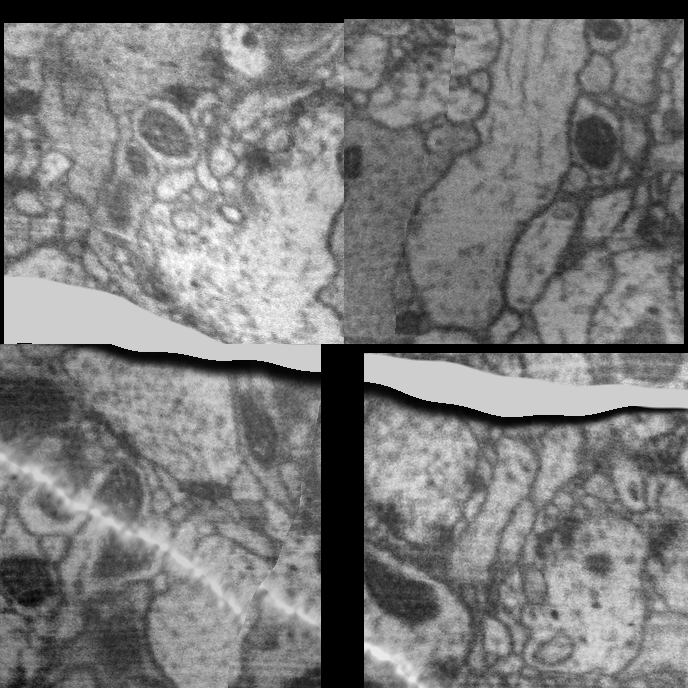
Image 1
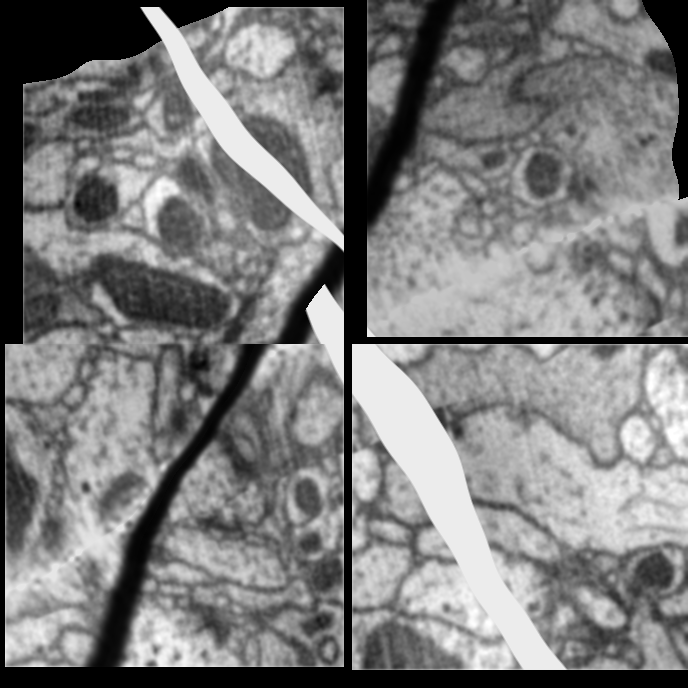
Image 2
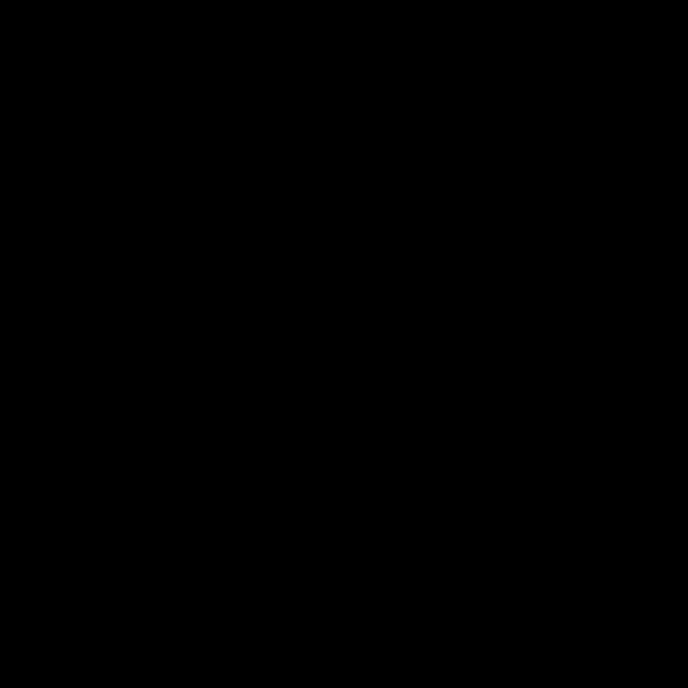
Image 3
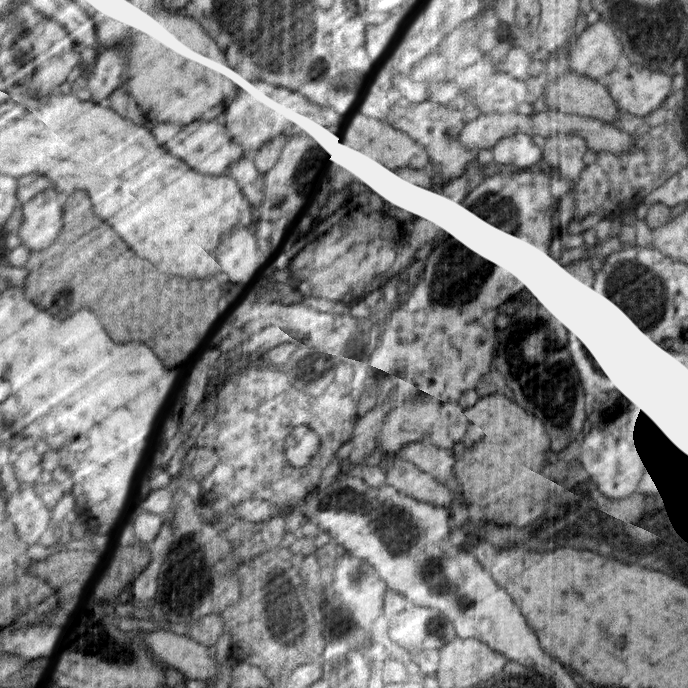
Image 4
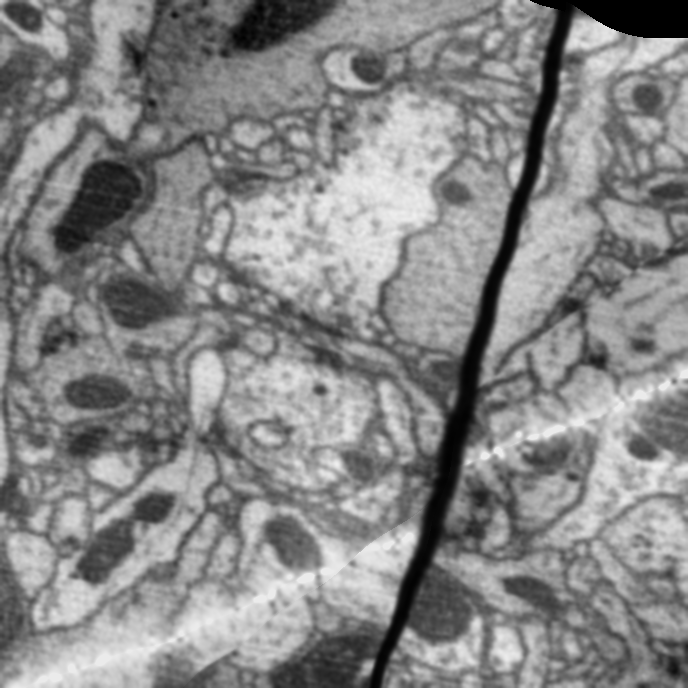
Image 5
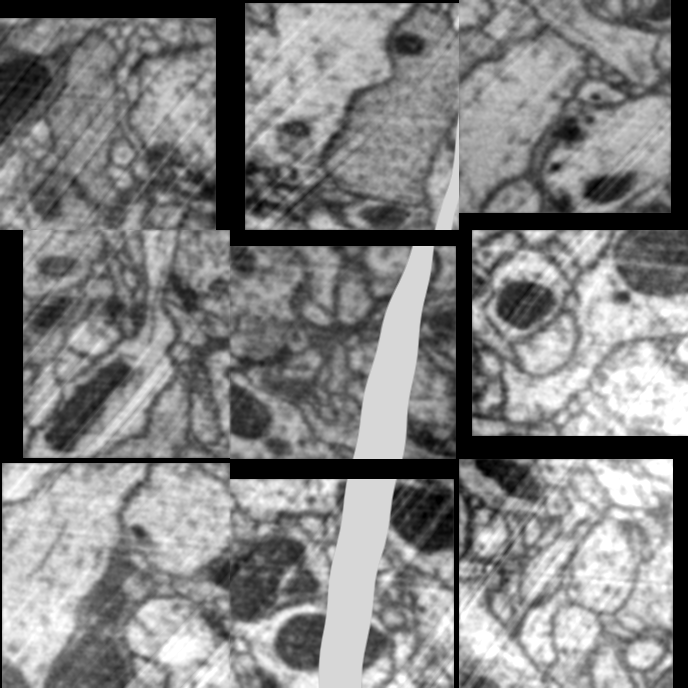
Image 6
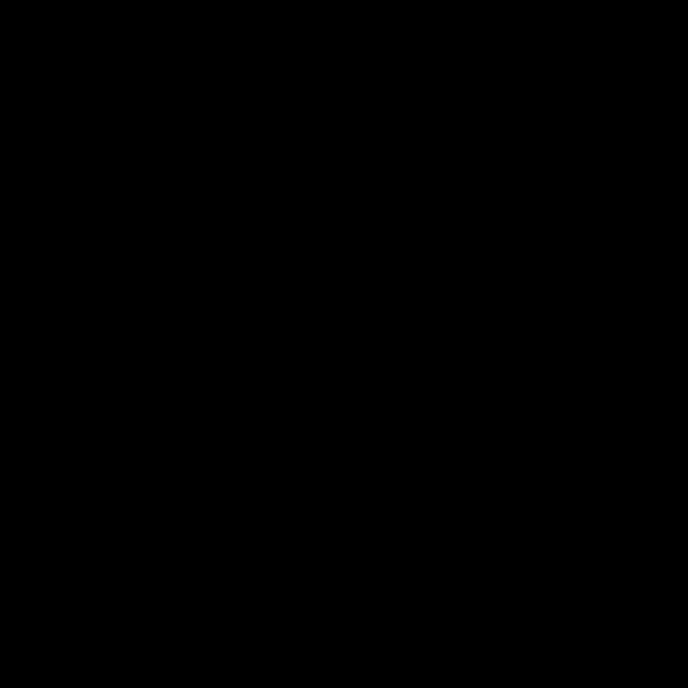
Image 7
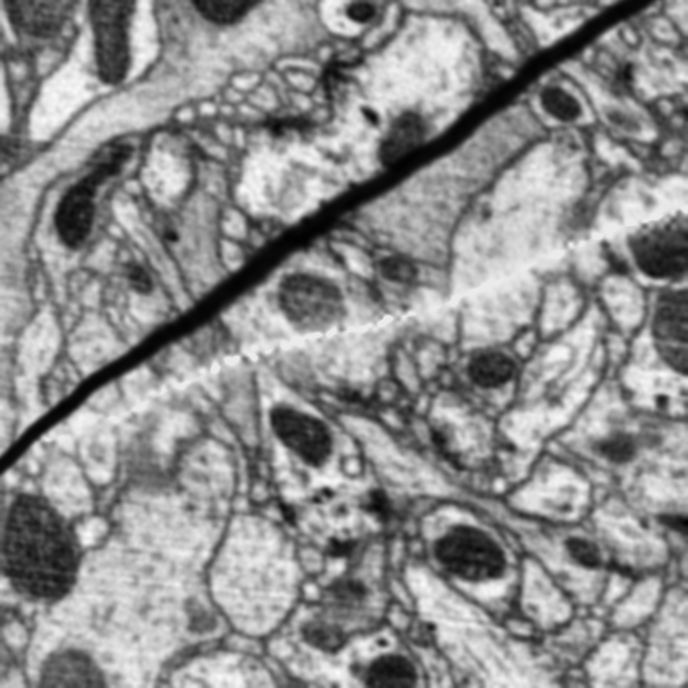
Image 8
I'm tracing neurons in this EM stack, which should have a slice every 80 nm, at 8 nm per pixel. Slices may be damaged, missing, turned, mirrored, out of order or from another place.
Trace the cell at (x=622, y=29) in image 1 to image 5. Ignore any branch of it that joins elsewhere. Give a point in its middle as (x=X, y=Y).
(x=639, y=94)

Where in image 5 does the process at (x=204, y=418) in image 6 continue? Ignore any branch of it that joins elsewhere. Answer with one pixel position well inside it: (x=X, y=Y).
(x=223, y=560)

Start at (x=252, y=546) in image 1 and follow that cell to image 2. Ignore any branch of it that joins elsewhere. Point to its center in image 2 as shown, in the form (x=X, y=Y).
(x=169, y=375)

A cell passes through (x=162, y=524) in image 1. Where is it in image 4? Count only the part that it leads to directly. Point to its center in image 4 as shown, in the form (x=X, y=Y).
(x=405, y=474)

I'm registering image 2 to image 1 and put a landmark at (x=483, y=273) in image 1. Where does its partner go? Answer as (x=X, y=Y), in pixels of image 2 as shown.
(x=488, y=485)

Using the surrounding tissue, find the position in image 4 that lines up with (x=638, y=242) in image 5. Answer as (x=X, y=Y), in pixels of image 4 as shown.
(x=67, y=62)

